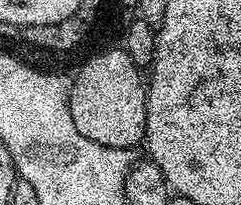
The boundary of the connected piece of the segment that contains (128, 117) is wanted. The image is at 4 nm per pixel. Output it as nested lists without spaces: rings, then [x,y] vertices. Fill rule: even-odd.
[[[122,49],[122,62],[110,64],[110,90],[102,90],[102,96],[92,98],[68,98],[70,116],[74,116],[74,124],[86,140],[94,140],[94,144],[102,144],[106,148],[122,148],[132,150],[144,141],[144,125],[146,124],[146,82],[142,77],[141,67],[130,60],[130,56]]]

